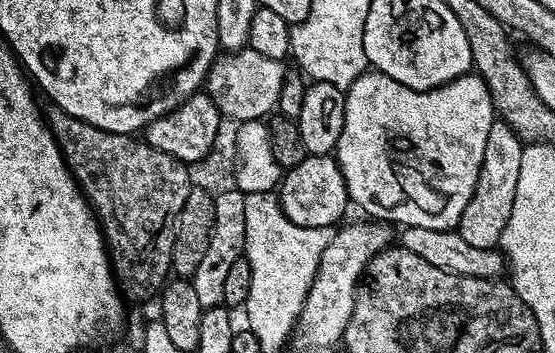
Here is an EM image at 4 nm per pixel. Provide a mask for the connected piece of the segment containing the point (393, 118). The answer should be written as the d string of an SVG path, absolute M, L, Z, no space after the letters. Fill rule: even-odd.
M367 70L363 72L350 88L345 89L346 105L344 106L344 130L340 130L340 138L336 149L336 159L344 174L346 189L351 201L363 208L367 217L379 222L389 222L394 226L425 226L427 230L457 229L460 218L464 214L464 206L468 206L468 198L472 198L472 190L476 190L476 178L480 178L480 166L484 162L484 146L488 146L488 130L496 123L494 103L488 94L488 86L477 74L467 74L452 82L442 84L439 88L429 88L421 92L412 90L396 78L388 78L388 74Z

